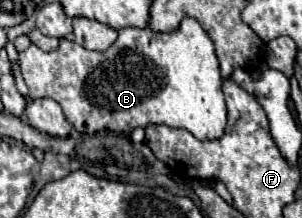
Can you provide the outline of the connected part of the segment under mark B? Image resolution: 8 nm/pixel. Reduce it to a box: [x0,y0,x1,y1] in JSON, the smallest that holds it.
[19,18,227,140]

